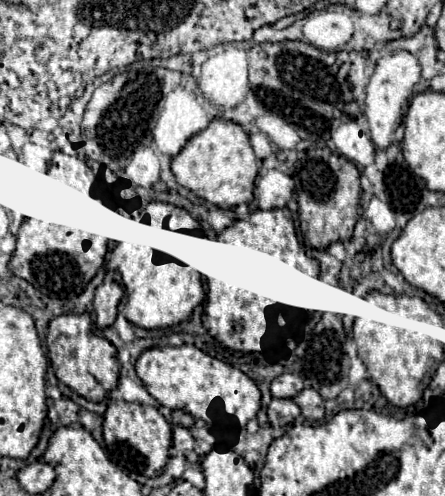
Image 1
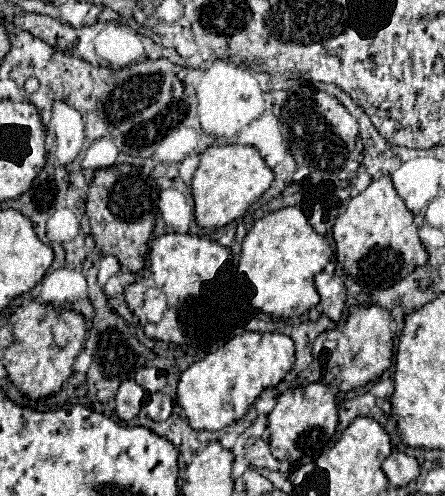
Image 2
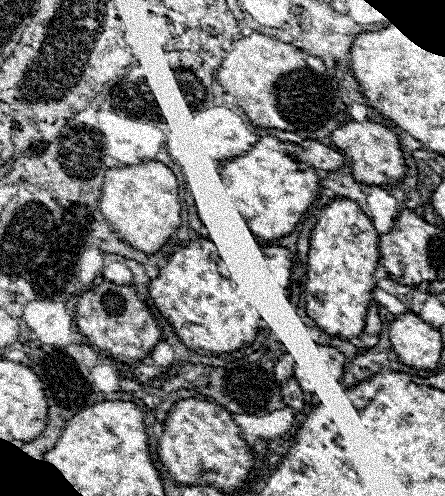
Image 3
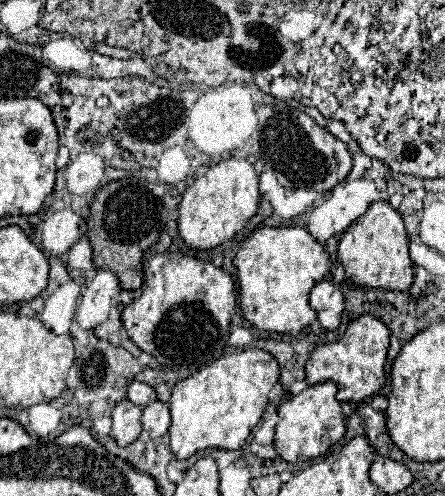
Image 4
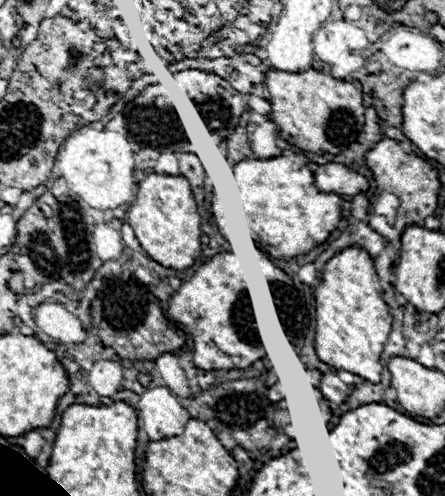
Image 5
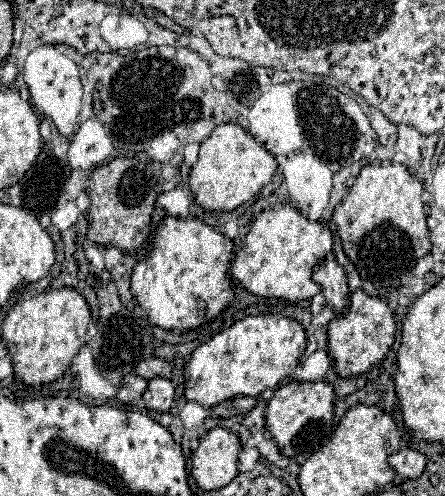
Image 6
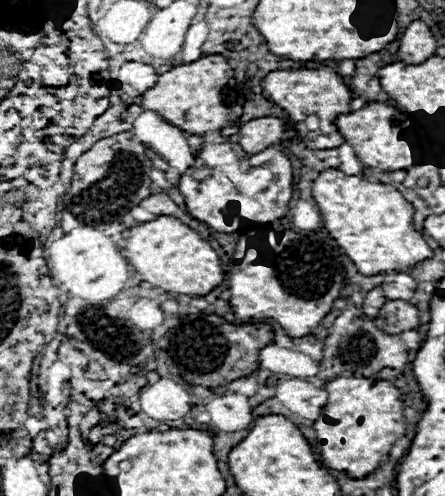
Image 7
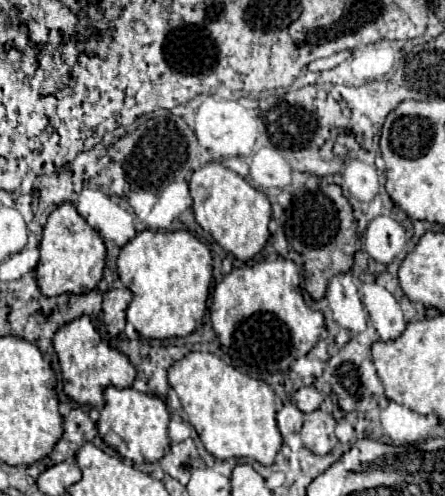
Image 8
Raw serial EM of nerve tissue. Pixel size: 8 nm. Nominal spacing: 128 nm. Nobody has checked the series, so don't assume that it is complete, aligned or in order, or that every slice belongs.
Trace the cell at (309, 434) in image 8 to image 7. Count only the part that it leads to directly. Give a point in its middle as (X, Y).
(397, 316)

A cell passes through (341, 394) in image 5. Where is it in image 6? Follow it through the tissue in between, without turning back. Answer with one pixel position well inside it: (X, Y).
(160, 397)

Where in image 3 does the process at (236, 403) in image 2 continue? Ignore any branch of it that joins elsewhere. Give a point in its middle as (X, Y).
(344, 247)

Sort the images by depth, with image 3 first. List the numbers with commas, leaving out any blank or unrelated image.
3, 6, 1, 2, 5, 7, 4, 8

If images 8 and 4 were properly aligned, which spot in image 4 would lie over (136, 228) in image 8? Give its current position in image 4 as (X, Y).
(308, 228)

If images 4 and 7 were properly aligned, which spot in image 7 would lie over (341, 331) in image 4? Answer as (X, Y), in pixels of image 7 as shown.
(285, 118)

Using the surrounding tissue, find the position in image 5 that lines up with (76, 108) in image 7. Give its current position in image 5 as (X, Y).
(216, 43)

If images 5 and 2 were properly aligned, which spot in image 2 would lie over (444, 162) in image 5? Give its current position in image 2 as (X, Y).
(398, 374)

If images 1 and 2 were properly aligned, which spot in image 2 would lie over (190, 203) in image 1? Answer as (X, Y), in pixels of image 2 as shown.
(256, 208)

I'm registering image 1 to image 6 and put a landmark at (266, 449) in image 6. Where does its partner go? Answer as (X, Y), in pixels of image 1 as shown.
(172, 466)

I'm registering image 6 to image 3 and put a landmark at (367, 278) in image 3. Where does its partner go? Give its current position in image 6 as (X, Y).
(250, 381)

